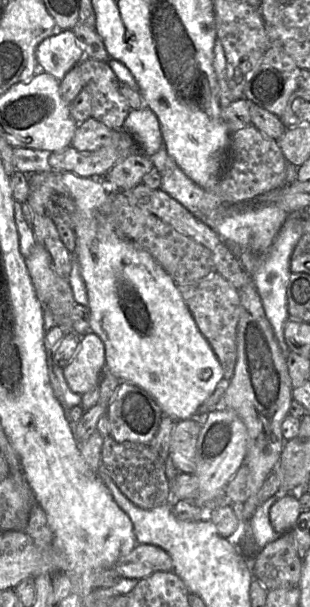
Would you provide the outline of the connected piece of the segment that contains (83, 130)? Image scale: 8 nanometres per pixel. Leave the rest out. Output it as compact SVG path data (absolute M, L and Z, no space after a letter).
M91 117L77 126L71 146L79 152L93 152L106 146L112 140L114 132Z

